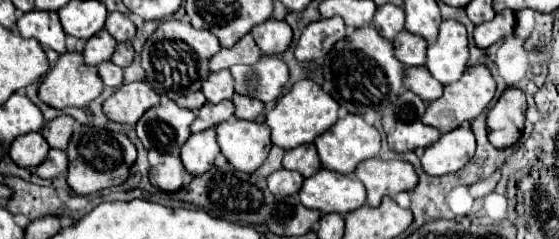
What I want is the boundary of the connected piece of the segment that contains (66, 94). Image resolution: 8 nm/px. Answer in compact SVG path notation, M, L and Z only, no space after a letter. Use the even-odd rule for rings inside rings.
M66 52L58 58L56 66L44 76L38 96L52 108L78 106L86 108L104 90L100 74L94 66L84 64L82 54Z

